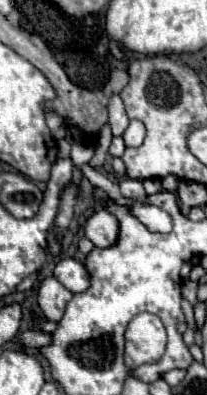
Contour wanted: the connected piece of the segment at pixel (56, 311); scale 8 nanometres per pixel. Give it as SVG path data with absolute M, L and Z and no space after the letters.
M45 277L37 293L37 303L49 321L59 321L71 297L73 293L67 291L55 277Z

